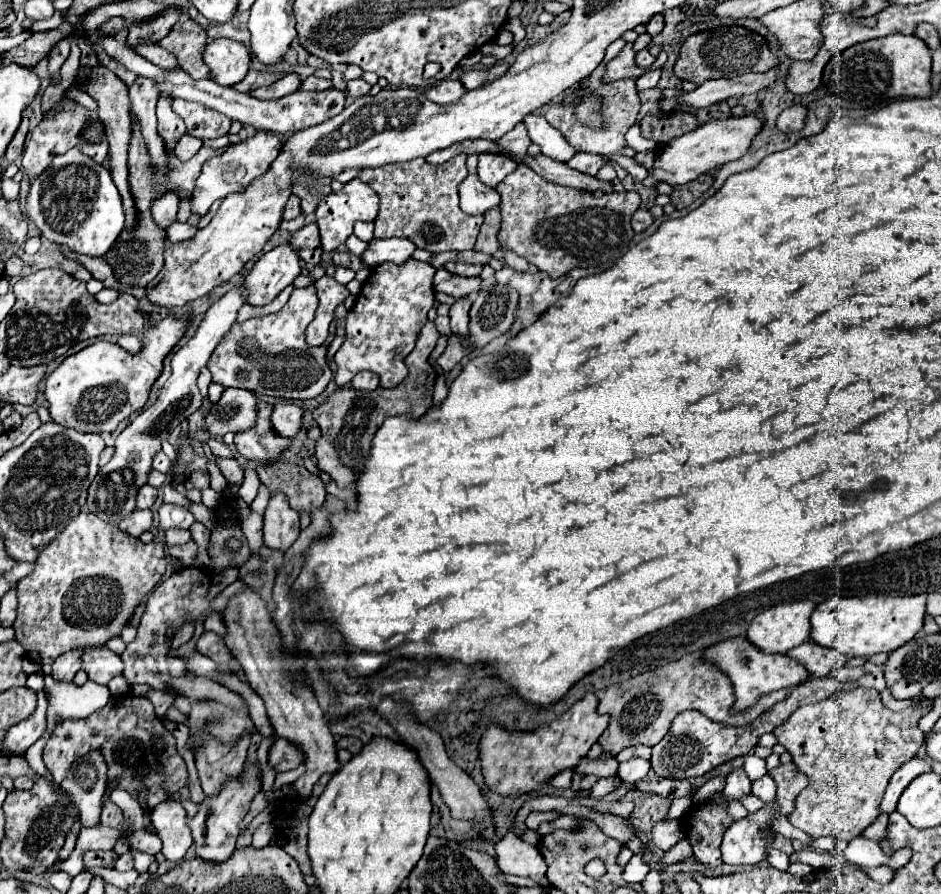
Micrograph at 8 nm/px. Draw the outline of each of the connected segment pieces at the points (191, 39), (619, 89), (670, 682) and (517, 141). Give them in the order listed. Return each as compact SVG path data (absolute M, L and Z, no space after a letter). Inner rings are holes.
M183 17L173 25L173 31L161 41L161 47L173 53L179 67L193 79L209 77L209 69L203 63L203 49L207 45L207 33L193 19Z
M619 38L607 47L603 61L591 75L589 75L587 87L583 87L583 89L577 91L577 95L575 95L575 99L573 99L571 105L565 107L563 103L553 101L551 107L549 107L549 111L545 113L545 119L547 119L555 129L559 129L559 131L565 135L565 139L567 139L573 147L577 147L577 149L581 149L581 151L585 151L585 153L621 153L621 155L627 155L627 157L635 157L635 151L633 151L633 149L627 145L627 141L625 141L625 133L629 131L631 125L637 123L637 113L639 113L639 105L641 105L641 103L639 103L637 89L635 89L635 79L620 79L613 81L613 83L607 83L607 85L603 85L601 81L606 64L609 60L616 57L625 45L626 42L622 38ZM585 95L599 95L599 99L603 101L605 127L603 127L601 131L593 131L593 127L585 127L585 123L577 123L577 121L575 121L575 107L577 107L577 103L579 103Z
M695 651L695 653L683 655L679 661L667 663L663 667L657 667L655 671L637 675L629 681L609 687L601 695L599 705L597 705L599 715L605 715L605 713L611 715L609 727L599 737L599 745L601 745L603 753L611 755L611 757L615 757L615 755L619 755L619 751L623 751L627 747L635 747L635 745L653 747L653 745L657 745L657 741L661 741L665 737L673 719L687 709L701 711L703 715L707 715L713 721L741 727L741 725L747 725L753 719L757 719L763 711L767 711L777 701L783 701L791 691L793 689L771 691L769 695L763 695L749 709L749 715L733 715L731 709L735 703L735 695L733 695L731 679L719 667L713 667L713 663L705 661L703 651Z
M519 123L513 131L509 131L507 135L503 135L503 139L499 139L499 147L519 155L519 153L527 153L527 147L531 145L531 139L527 135L527 129L523 123Z

